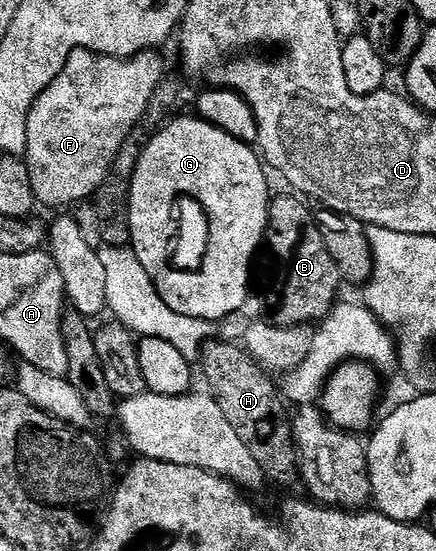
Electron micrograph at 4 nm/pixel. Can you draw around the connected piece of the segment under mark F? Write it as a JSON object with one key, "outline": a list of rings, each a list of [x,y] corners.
{"outline":[[[79,47],[77,51],[72,51],[66,61],[66,65],[58,73],[58,77],[53,83],[32,102],[32,108],[28,114],[28,149],[26,152],[26,162],[30,169],[30,181],[32,182],[32,192],[36,194],[37,204],[48,207],[60,207],[56,209],[68,209],[73,205],[79,205],[91,200],[96,194],[96,190],[106,181],[106,177],[112,172],[112,164],[115,163],[126,137],[138,126],[140,119],[146,113],[146,105],[150,97],[154,97],[154,89],[166,78],[164,63],[159,59],[155,50],[141,51],[139,55],[133,55],[131,59],[115,59],[109,55],[97,55],[95,51],[88,51],[85,47]]]}

